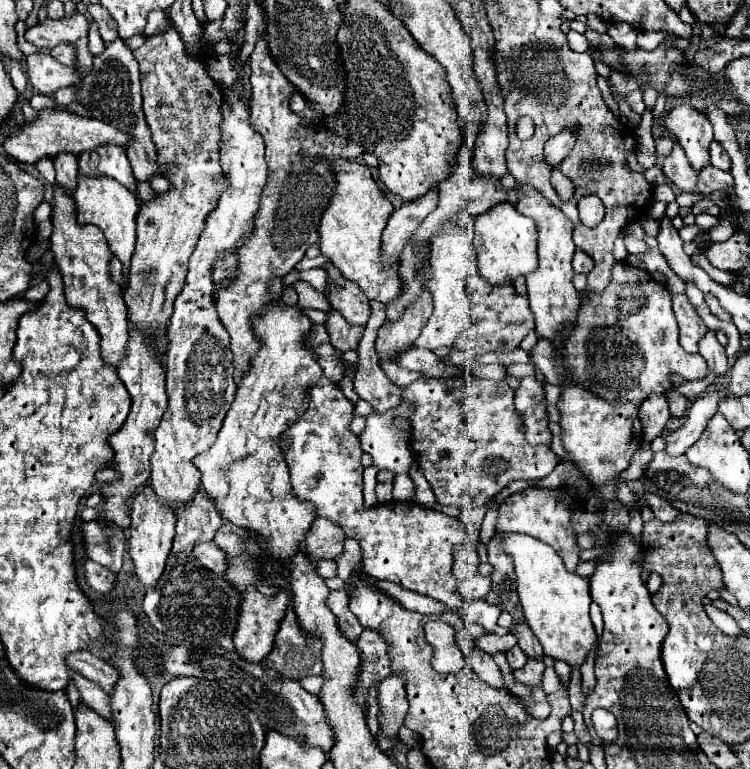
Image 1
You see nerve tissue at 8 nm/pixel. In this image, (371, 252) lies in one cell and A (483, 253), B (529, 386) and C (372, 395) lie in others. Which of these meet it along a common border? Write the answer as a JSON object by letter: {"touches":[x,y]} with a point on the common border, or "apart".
{"A":"apart","B":"apart","C":{"touches":[378,301]}}

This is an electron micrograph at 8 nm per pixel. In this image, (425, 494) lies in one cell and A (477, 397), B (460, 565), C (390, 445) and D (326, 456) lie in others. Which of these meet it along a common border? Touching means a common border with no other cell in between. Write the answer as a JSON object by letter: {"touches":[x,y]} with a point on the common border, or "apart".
{"A":{"touches":[426,480]},"B":"apart","C":{"touches":[412,480]},"D":{"touches":[423,505]}}

